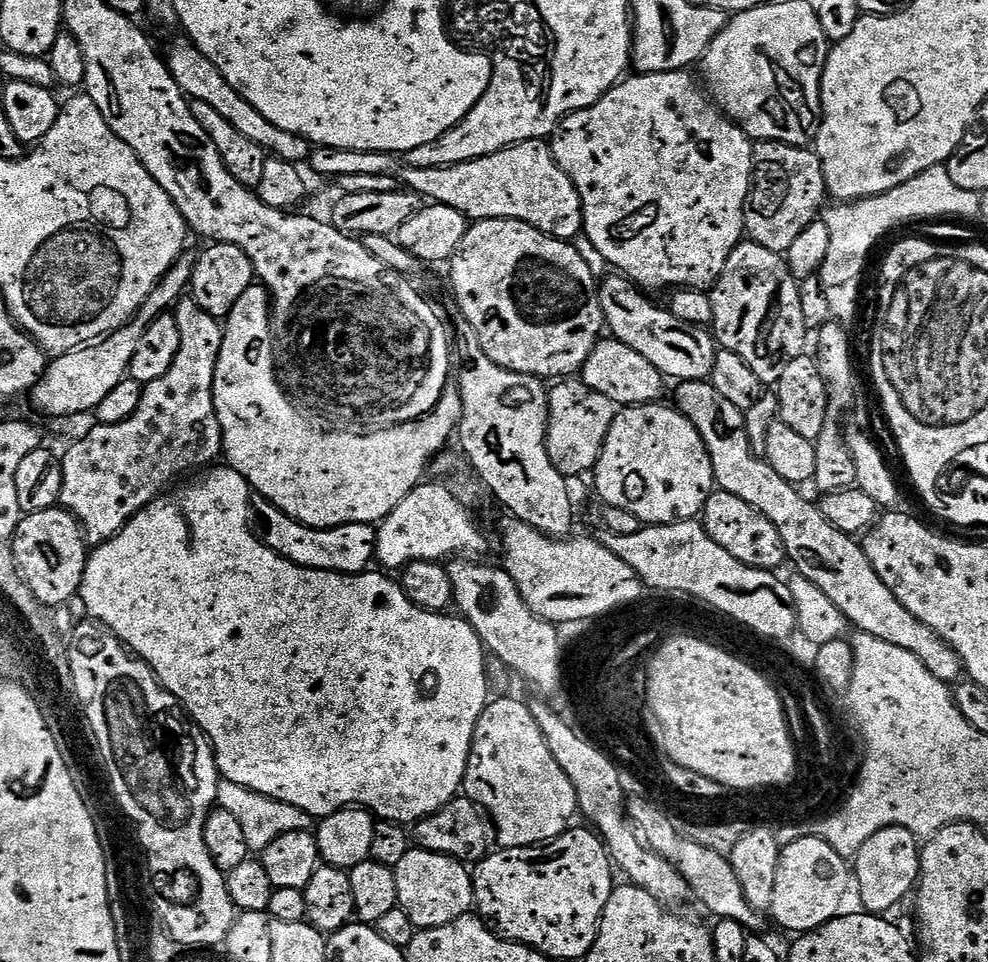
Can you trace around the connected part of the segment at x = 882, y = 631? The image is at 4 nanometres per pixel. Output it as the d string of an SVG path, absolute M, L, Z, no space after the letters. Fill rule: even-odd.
M681 380L675 388L674 406L695 426L698 434L702 434L702 442L706 442L715 487L726 494L734 494L734 498L742 498L742 502L754 506L754 510L758 510L766 518L770 518L770 522L774 522L784 543L785 557L790 564L792 560L795 571L814 582L814 586L818 586L818 590L822 590L822 594L826 594L826 598L830 598L830 602L838 606L838 610L851 627L853 624L860 632L870 634L874 638L882 638L894 646L902 646L902 650L910 650L910 654L914 654L914 658L918 658L926 666L926 670L934 674L934 678L945 682L959 681L964 672L964 663L958 658L958 654L941 636L934 634L930 626L918 622L918 618L914 618L914 614L910 614L906 606L902 606L902 602L894 598L894 594L890 594L886 582L882 582L874 566L870 566L870 558L866 558L863 547L853 537L833 526L822 514L819 503L811 504L800 493L803 491L797 485L786 482L786 478L782 478L778 470L769 466L767 460L758 458L752 452L750 438L747 436L745 409L734 406L725 396L718 394L718 390L714 390L714 386L708 380Z

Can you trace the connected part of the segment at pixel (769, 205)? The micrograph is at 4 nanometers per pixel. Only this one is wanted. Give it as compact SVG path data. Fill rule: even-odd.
M759 141L752 149L752 163L752 185L748 203L744 205L747 239L758 246L766 246L771 252L787 254L798 234L813 224L825 207L826 189L820 160L811 147Z

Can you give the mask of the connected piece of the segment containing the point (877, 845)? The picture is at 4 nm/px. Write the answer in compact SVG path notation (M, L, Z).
M902 826L878 830L854 858L854 884L860 887L860 900L873 914L888 914L895 904L913 895L920 879L920 849L918 838Z

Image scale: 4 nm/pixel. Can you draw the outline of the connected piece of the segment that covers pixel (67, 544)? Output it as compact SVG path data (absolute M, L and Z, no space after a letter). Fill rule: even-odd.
M63 506L27 513L17 526L10 547L11 559L16 561L20 575L38 602L55 606L66 603L79 593L90 548L84 539L84 529Z

